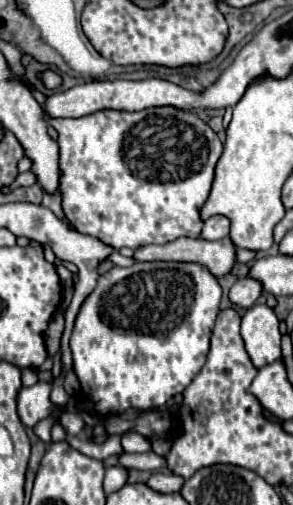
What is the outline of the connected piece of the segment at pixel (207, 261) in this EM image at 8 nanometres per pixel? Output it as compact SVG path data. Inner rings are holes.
M179 237L179 241L169 241L167 245L145 245L133 257L137 261L193 261L207 265L215 277L229 275L237 261L235 245L229 237L219 241Z

